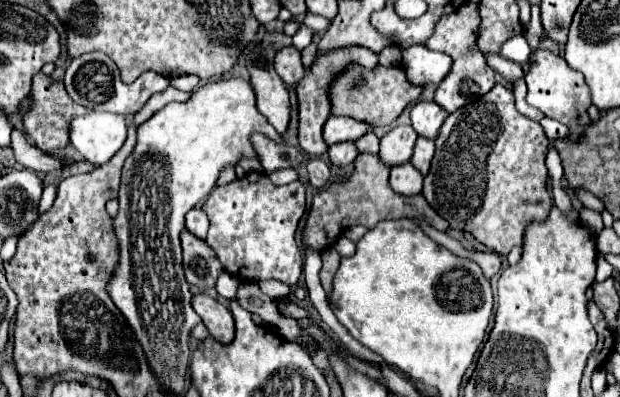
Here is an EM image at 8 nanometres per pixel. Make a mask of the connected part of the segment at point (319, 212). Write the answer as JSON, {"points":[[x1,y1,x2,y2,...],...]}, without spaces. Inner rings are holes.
{"points":[[360,154,356,160,356,170,350,178,346,180,338,180,332,186,320,190,314,200,312,200,312,208,310,214,306,218,306,226,304,226,304,240,316,248,316,250,324,250,328,248,336,236,340,236,348,226,354,224,362,224,366,228,374,228,378,222,382,220,390,220,390,218,424,218,428,224,432,224,434,228,446,232,448,230,448,222,426,202,426,198,420,196,398,196,390,184,388,184,388,168,386,164,382,164,378,160,378,156,366,156]]}

